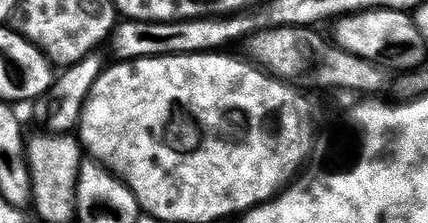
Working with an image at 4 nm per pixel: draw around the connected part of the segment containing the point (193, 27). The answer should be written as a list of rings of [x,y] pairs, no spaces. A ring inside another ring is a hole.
[[[209,19],[194,21],[130,21],[117,24],[110,43],[120,61],[135,61],[138,57],[185,57],[191,53],[210,53],[224,44],[236,43],[236,33],[243,24],[236,19]]]

